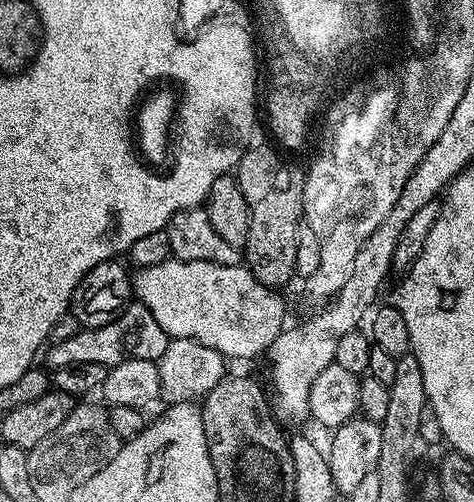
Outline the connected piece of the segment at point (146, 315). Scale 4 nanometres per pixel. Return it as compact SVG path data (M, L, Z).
M130 303L125 306L124 313L107 323L107 327L81 329L71 335L71 339L63 339L63 343L50 344L44 350L43 358L50 370L67 367L67 363L103 363L106 367L112 367L123 363L125 359L157 361L163 351L167 351L170 340L146 305Z

